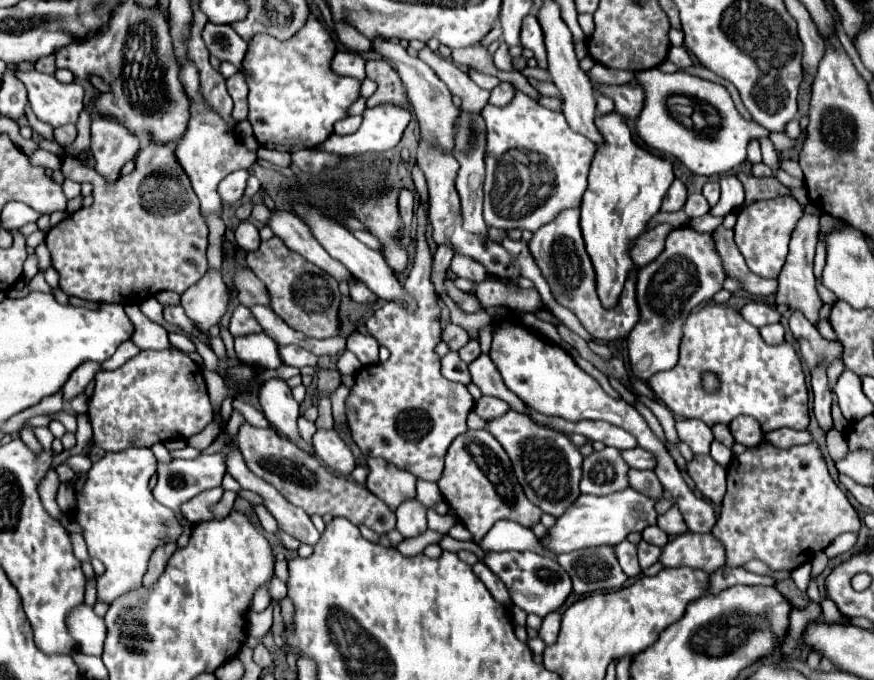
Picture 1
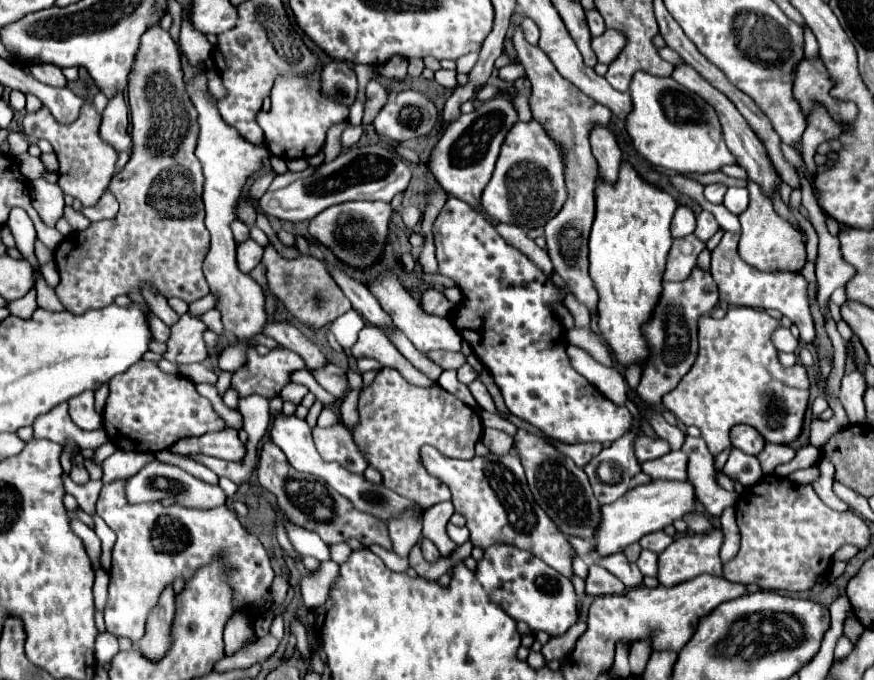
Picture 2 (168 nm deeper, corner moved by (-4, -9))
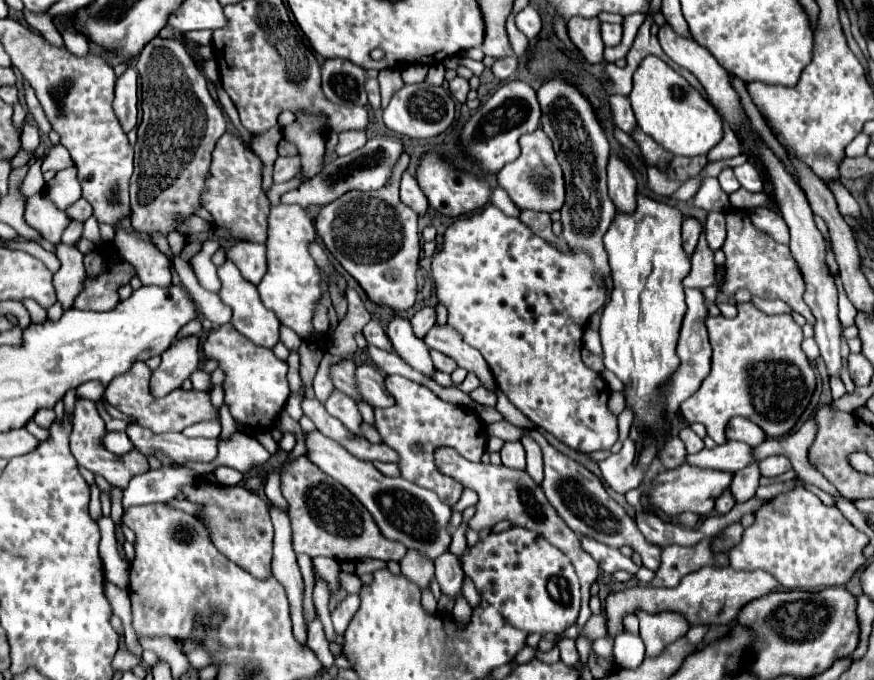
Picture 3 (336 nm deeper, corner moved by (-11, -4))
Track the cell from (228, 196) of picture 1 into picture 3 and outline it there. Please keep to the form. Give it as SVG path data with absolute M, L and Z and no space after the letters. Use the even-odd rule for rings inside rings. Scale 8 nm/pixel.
M300 156L278 158L274 164L274 182L288 182L300 172Z

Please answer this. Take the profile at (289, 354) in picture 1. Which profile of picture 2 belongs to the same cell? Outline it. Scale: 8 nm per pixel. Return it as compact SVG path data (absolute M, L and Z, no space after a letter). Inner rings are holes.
M327 363L327 365L319 367L319 369L311 369L311 373L317 379L317 383L325 391L329 391L331 395L341 397L347 391L347 375L345 375L345 371L341 367L337 367L333 363Z

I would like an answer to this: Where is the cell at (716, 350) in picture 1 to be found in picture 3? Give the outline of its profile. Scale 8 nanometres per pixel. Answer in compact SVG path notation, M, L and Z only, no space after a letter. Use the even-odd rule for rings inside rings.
M752 302L736 304L736 308L738 308L738 314L734 318L724 318L724 316L716 316L716 318L708 316L706 318L706 328L710 334L710 344L712 344L712 370L710 370L708 378L702 382L700 390L690 400L682 402L682 406L680 406L686 422L688 424L694 424L694 422L704 424L708 436L716 444L726 442L724 428L726 428L728 420L734 416L744 416L744 418L752 420L766 432L766 436L778 438L778 436L788 434L792 430L792 426L796 424L796 420L800 418L800 414L806 410L806 406L812 398L812 392L816 388L814 368L800 348L800 344L804 340L802 328L792 320L792 316L790 314L768 316L768 314L760 312Z

